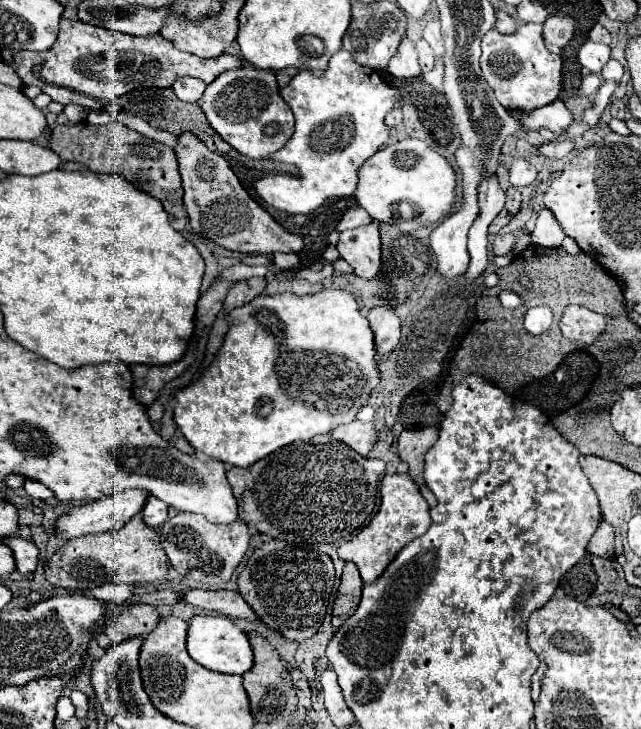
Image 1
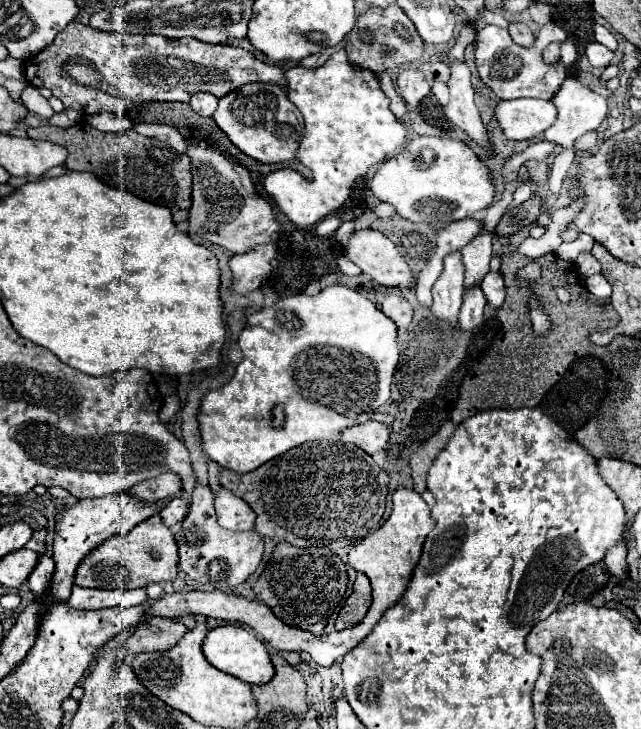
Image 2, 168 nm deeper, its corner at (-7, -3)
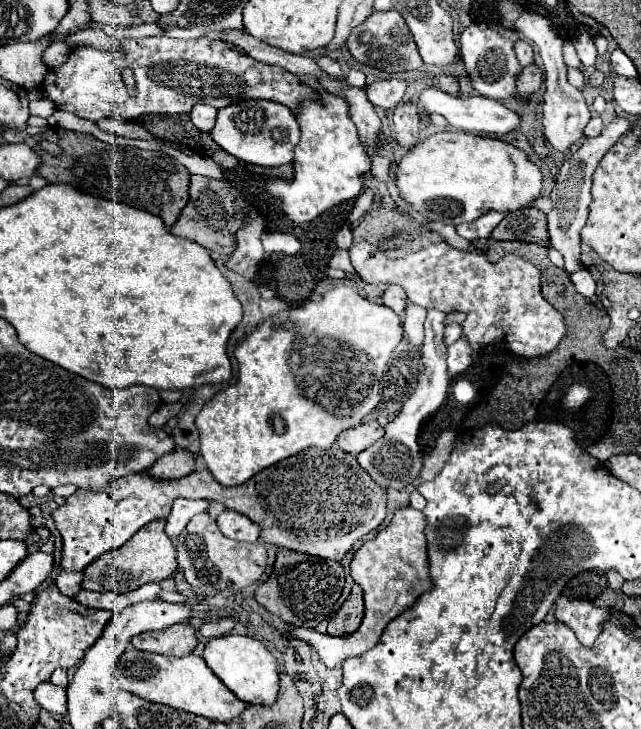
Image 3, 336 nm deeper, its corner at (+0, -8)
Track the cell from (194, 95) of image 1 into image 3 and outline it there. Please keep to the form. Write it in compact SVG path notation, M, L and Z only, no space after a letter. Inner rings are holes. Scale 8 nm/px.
M195 104L189 116L191 116L191 122L193 122L201 132L211 132L211 128L215 126L217 108L213 108L213 106L209 106L209 104Z

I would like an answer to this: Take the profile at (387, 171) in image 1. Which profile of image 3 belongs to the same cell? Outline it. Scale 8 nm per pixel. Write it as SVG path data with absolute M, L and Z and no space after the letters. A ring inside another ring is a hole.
M461 130L437 132L417 142L401 158L401 162L395 168L395 184L399 188L399 196L425 218L441 222L441 224L453 224L453 226L461 222L471 222L489 210L513 212L517 208L531 206L541 190L541 180L543 180L543 174L539 166L529 162L527 156L515 146L501 142L501 140L481 138L469 132L461 132Z

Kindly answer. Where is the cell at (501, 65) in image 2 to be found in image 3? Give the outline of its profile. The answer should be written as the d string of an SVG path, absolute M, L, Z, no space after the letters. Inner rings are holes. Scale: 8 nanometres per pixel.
M481 22L481 24L471 24L469 28L465 28L459 38L461 60L467 68L473 88L485 98L493 98L493 100L501 100L501 102L519 98L517 78L519 78L523 66L515 58L515 52L511 46L515 36L511 36L511 34L513 32L503 28L499 22Z

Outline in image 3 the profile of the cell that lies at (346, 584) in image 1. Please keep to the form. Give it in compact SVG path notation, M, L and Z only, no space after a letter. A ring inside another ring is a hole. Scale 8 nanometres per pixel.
M355 584L349 598L345 600L345 604L329 620L327 634L345 636L349 632L355 632L359 628L359 624L361 624L361 618L363 618L363 592Z

